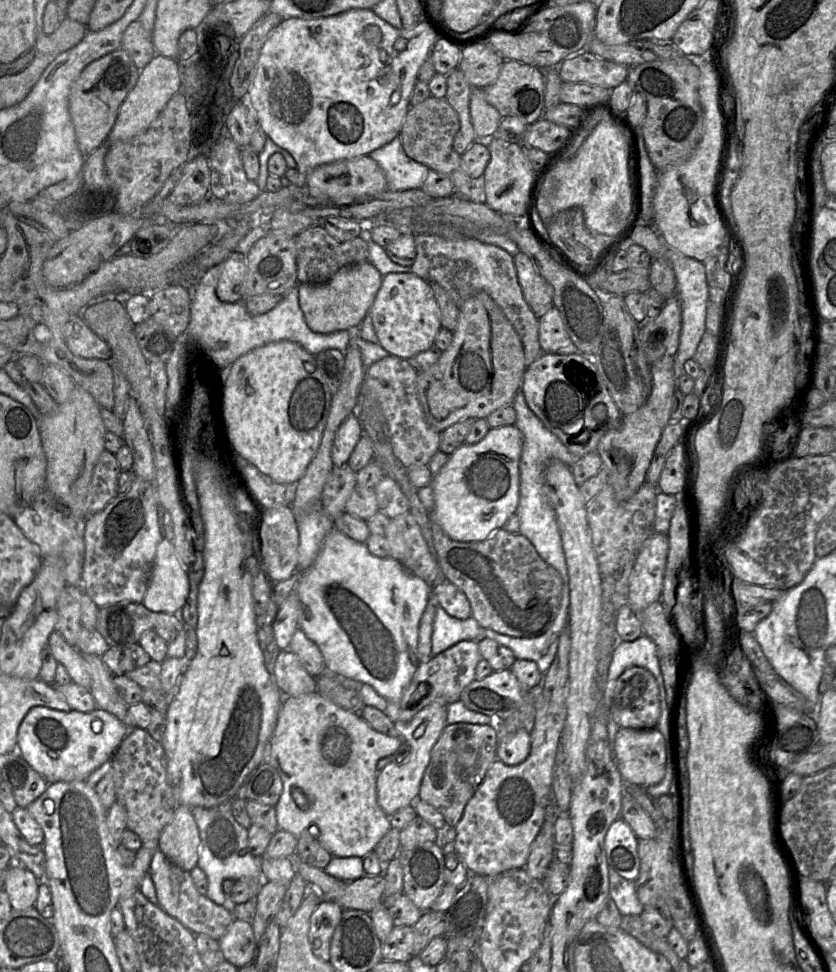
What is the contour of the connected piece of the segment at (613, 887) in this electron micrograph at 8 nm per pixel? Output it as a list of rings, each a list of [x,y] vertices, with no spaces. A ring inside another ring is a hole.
[[[609,868],[609,897],[614,900],[622,916],[640,915],[645,906],[639,901],[635,881],[627,881]]]

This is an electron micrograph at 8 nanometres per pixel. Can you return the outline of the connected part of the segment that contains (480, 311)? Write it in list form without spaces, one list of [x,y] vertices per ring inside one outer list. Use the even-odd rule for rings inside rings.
[[[483,291],[470,296],[459,307],[458,321],[449,347],[430,368],[417,374],[417,398],[426,422],[434,431],[441,433],[463,419],[486,419],[493,411],[512,404],[520,390],[525,370],[522,342],[502,310]]]

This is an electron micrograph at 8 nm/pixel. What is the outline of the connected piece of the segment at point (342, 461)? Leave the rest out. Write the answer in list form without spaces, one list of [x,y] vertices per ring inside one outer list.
[[[351,413],[340,424],[331,447],[331,461],[334,467],[347,465],[347,461],[356,444],[363,435],[358,418]]]

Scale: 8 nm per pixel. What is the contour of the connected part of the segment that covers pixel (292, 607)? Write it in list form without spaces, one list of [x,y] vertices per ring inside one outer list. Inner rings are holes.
[[[292,592],[278,607],[273,622],[273,636],[280,650],[289,648],[294,632],[298,629],[300,615],[300,601],[295,592]]]

